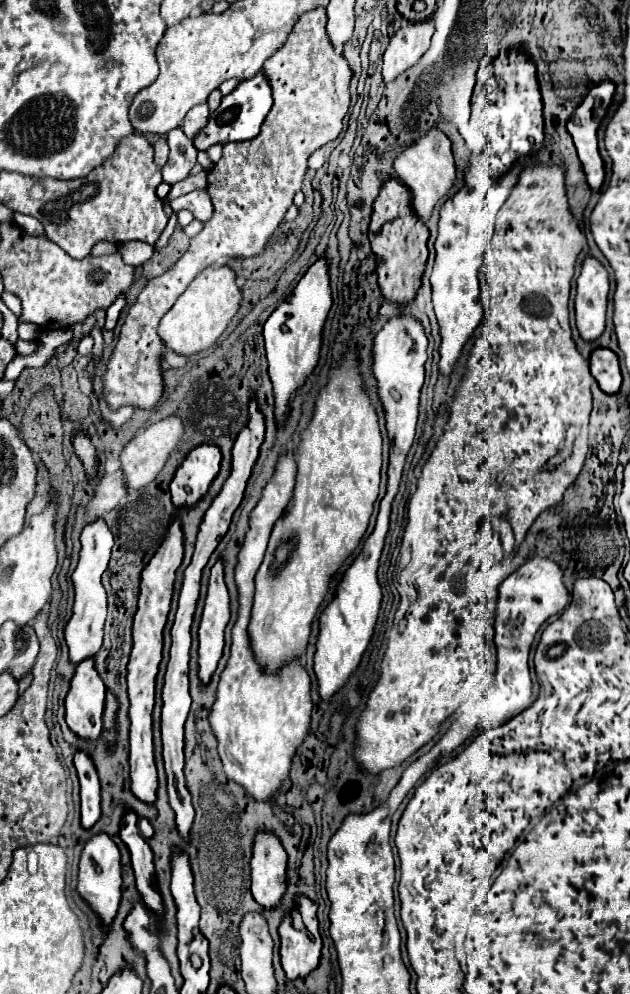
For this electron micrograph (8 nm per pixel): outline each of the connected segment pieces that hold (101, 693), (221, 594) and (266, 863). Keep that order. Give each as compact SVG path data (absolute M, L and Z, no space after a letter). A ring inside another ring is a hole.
M88 658L76 666L70 692L66 696L66 724L84 740L98 740L102 732L106 686L94 668L94 660Z
M222 560L214 564L208 596L198 626L198 678L206 686L218 666L224 648L224 628L230 620L230 598L222 578Z
M258 830L252 844L250 860L250 892L264 908L280 904L284 894L284 874L288 856L276 834Z

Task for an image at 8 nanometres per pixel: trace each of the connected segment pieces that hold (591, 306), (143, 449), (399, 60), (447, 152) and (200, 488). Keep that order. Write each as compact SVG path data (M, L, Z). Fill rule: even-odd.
M586 256L576 282L576 328L584 340L596 340L604 332L608 286L606 268L594 256Z
M176 416L164 418L148 428L144 428L142 432L138 432L124 446L124 450L120 454L120 464L122 464L120 468L124 472L124 488L126 490L140 490L146 484L150 484L158 476L158 472L164 468L164 462L170 456L170 452L174 452L178 448L182 436L184 436L184 426L182 426L182 420Z
M432 18L420 22L404 24L388 42L386 52L382 56L382 76L384 82L394 80L406 68L414 66L422 54L430 46L430 38L434 34Z
M428 128L414 144L404 148L400 156L396 156L394 170L396 170L396 176L412 190L412 208L416 210L420 220L426 222L436 202L448 194L456 178L456 166L454 166L448 136L438 128Z
M200 444L178 466L172 482L170 494L176 508L192 506L208 492L210 482L216 478L220 470L222 454L212 444Z

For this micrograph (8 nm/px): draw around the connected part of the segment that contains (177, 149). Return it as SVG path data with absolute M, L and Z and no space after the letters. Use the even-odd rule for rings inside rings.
M180 128L168 132L168 146L170 156L166 166L162 168L162 180L166 184L176 184L184 180L190 168L196 164L196 148L192 148L192 140L184 136Z

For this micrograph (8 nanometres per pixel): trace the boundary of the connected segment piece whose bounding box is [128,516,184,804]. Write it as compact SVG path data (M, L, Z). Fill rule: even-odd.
M178 516L170 520L168 532L150 558L150 562L142 570L140 580L140 596L138 596L138 610L134 614L134 628L132 628L132 654L128 662L128 694L130 694L130 790L132 794L142 800L144 804L156 802L156 766L154 766L154 744L152 744L152 708L154 708L154 686L158 664L162 658L162 630L166 624L166 616L170 610L172 600L172 586L176 568L182 562L182 528Z

